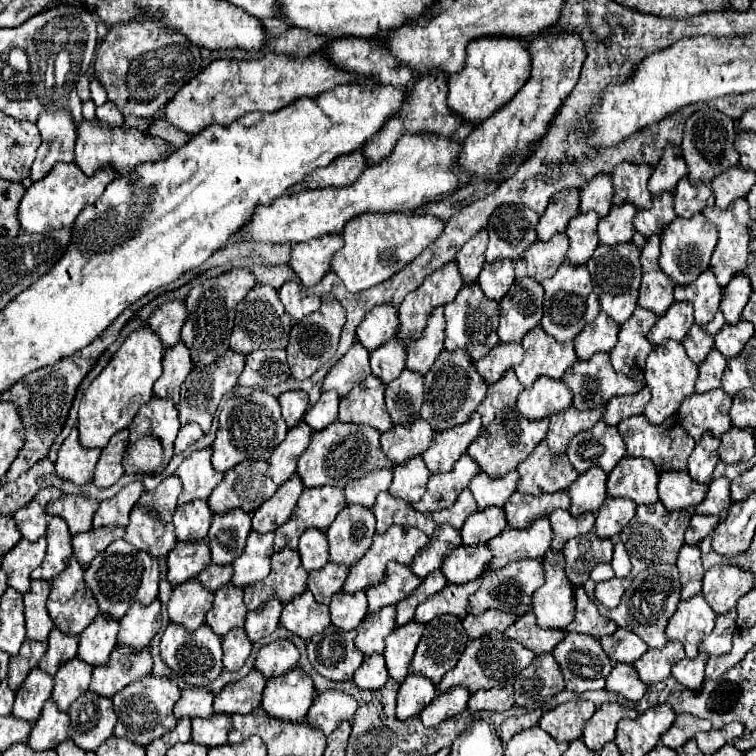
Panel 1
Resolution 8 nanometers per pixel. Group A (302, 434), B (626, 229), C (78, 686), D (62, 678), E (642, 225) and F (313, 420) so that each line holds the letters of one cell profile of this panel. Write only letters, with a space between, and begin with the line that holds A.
A
B
C D
E
F

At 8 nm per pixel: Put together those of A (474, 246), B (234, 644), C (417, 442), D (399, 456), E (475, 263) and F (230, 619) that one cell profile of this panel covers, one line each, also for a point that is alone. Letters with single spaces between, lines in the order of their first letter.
A E
B
C D
F

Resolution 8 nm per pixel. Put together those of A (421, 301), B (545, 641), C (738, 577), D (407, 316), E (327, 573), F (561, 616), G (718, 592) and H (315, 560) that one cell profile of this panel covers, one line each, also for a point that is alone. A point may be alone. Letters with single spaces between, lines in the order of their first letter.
A D
B
C G
E
F
H

